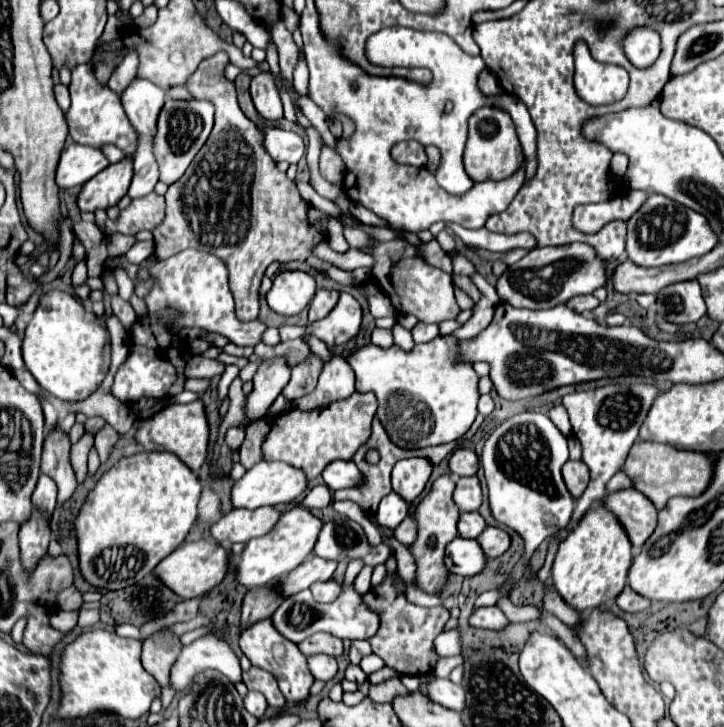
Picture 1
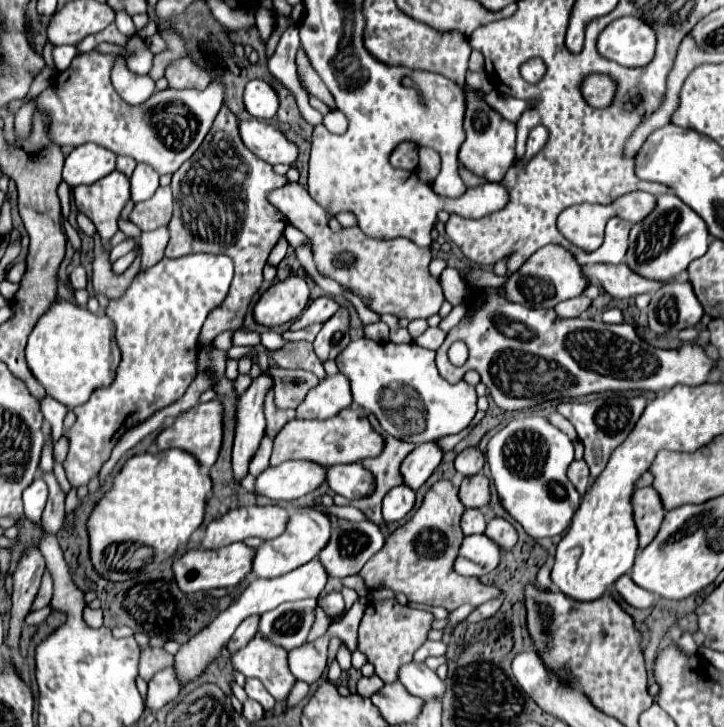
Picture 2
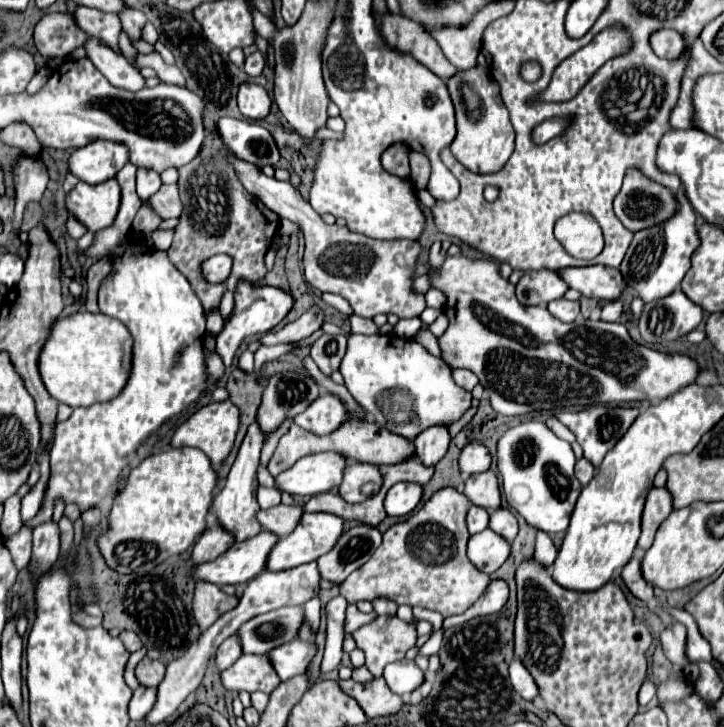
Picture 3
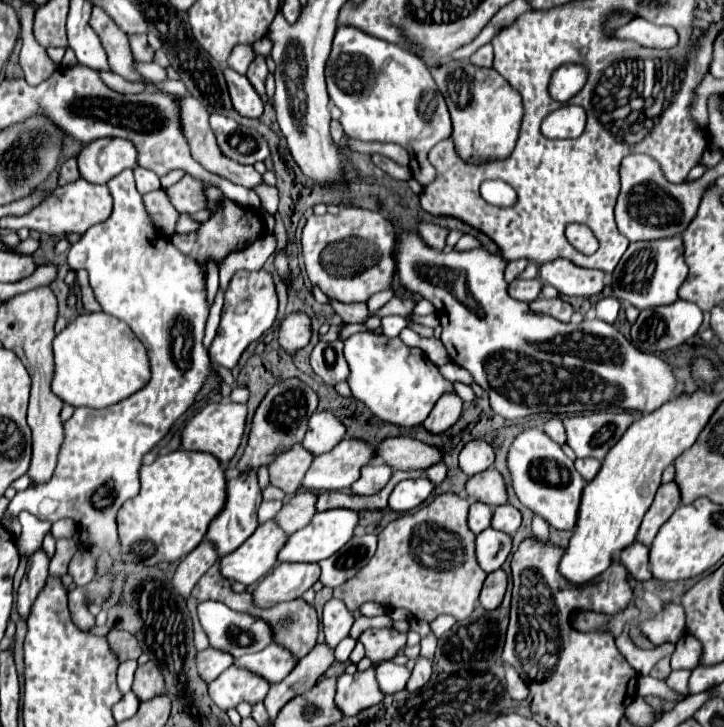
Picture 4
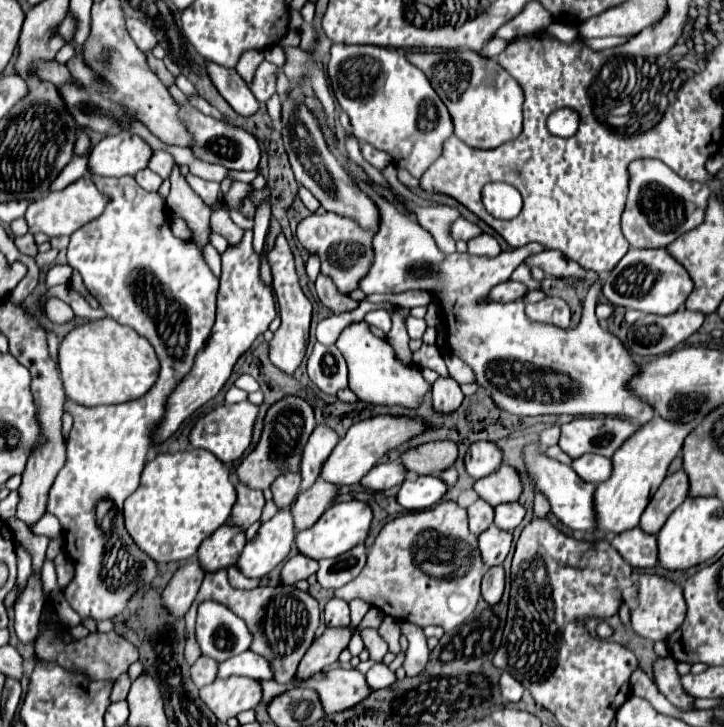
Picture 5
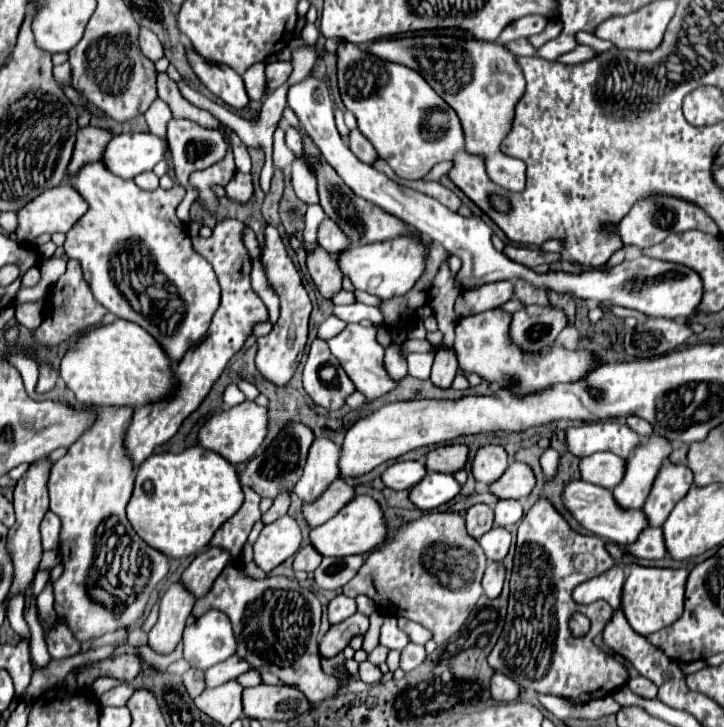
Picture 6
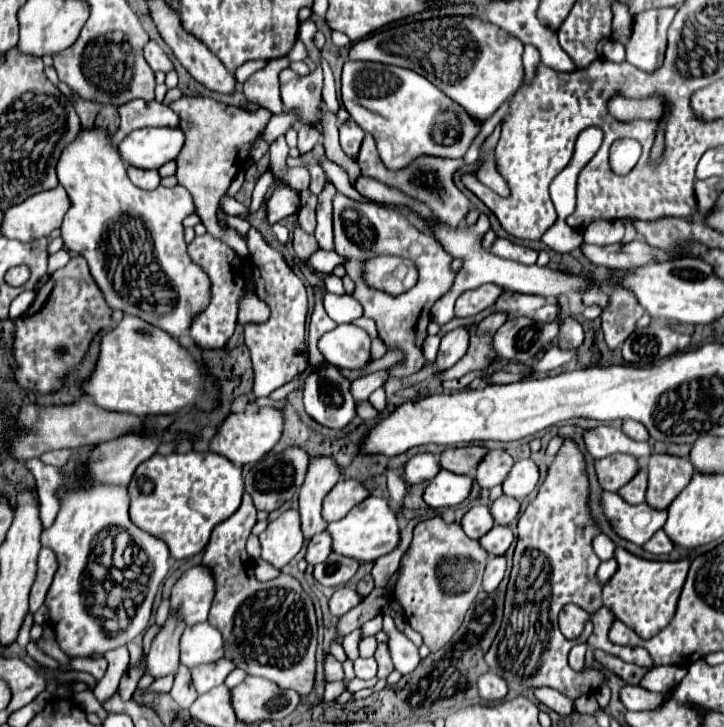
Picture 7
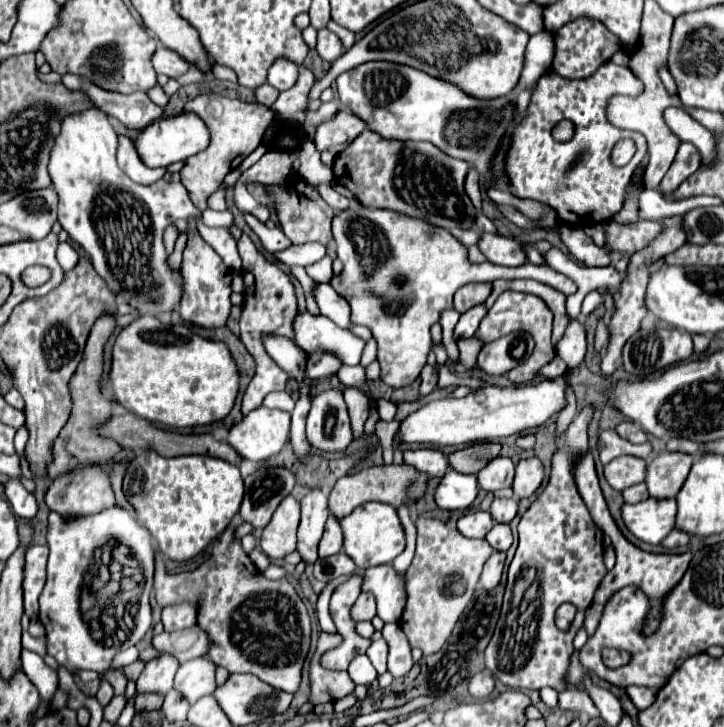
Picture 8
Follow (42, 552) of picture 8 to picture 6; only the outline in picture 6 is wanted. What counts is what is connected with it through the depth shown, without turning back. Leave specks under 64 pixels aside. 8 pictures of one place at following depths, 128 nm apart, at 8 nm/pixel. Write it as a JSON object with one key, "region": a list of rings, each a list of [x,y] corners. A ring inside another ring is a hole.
{"region":[[[48,550],[48,552],[42,554],[40,570],[48,570],[48,572],[52,572],[52,568],[54,568],[56,564],[60,564],[60,554],[58,554],[58,550]]]}

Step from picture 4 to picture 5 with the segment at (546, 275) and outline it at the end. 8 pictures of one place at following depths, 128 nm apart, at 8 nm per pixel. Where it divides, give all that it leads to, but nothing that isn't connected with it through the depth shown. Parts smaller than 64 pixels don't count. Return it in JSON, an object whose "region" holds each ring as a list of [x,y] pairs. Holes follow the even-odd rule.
{"region":[[[544,250],[540,254],[532,254],[532,256],[528,256],[524,260],[524,264],[526,266],[538,266],[548,276],[554,276],[554,278],[568,278],[568,276],[584,278],[586,276],[586,270],[584,268],[580,268],[574,260],[568,260],[558,250]]]}

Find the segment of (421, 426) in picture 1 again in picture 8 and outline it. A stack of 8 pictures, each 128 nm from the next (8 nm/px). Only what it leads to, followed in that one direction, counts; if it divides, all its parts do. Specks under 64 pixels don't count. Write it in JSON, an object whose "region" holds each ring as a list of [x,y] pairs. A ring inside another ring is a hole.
{"region":[[[308,310],[298,312],[292,322],[292,330],[296,344],[304,352],[324,354],[330,350],[348,366],[360,364],[364,340],[356,338],[352,332],[344,328],[338,328],[326,316],[310,314]],[[378,400],[378,414],[382,420],[390,422],[396,416],[396,404],[392,404],[388,400]]]}

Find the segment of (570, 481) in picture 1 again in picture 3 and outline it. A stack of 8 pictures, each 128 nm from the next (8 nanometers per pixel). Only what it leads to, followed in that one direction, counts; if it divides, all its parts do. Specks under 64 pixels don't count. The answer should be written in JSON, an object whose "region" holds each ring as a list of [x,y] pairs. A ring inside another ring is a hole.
{"region":[[[580,458],[580,460],[576,462],[576,478],[580,480],[582,486],[586,486],[586,484],[592,480],[594,472],[596,472],[596,468],[594,468],[586,458]]]}

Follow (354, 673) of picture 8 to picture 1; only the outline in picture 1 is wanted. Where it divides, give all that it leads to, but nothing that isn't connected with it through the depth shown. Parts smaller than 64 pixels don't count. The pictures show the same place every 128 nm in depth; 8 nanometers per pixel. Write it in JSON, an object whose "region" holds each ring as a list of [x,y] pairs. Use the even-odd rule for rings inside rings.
{"region":[[[432,672],[426,674],[426,688],[428,688],[428,698],[432,702],[438,702],[446,708],[460,710],[464,708],[464,688],[458,684],[452,684],[446,678],[438,678]]]}

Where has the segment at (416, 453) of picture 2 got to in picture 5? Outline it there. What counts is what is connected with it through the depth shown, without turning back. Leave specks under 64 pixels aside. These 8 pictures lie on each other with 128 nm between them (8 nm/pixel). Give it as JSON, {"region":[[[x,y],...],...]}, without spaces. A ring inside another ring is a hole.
{"region":[[[438,376],[438,380],[432,384],[432,404],[438,412],[444,412],[444,414],[450,414],[454,412],[460,402],[462,402],[464,394],[458,386],[458,382],[450,376]]]}

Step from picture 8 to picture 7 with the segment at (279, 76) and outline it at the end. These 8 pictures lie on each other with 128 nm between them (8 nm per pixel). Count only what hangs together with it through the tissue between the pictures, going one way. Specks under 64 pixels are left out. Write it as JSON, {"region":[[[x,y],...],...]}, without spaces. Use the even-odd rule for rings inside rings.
{"region":[[[292,68],[280,72],[280,94],[284,108],[294,108],[300,114],[302,124],[318,122],[318,112],[324,106],[320,98],[322,72],[314,70],[308,76],[298,76]]]}

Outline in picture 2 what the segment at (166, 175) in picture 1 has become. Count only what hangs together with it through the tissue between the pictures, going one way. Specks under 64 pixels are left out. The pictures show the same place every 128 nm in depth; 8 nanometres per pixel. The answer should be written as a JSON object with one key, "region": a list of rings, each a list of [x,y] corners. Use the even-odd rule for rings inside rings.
{"region":[[[84,52],[78,54],[70,68],[64,72],[58,72],[56,80],[52,82],[50,88],[46,88],[42,94],[36,98],[36,108],[38,112],[46,112],[50,122],[48,122],[48,138],[56,146],[80,146],[86,142],[94,142],[98,146],[110,148],[118,156],[132,156],[136,162],[146,162],[150,164],[158,174],[174,174],[202,144],[204,136],[208,134],[220,106],[222,106],[222,92],[220,84],[210,84],[206,90],[176,90],[176,88],[166,88],[166,90],[156,90],[146,102],[132,106],[124,102],[118,92],[112,88],[110,82],[110,68],[112,68],[112,56],[114,54],[98,54],[98,52]]]}

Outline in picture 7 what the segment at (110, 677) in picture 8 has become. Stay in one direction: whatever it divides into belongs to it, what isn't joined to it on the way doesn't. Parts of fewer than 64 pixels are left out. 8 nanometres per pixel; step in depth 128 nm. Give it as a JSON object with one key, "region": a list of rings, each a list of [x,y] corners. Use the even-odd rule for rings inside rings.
{"region":[[[88,658],[88,660],[72,660],[68,668],[64,670],[80,670],[80,672],[90,672],[97,681],[102,679],[107,669],[107,661],[104,658],[99,660],[93,660]]]}

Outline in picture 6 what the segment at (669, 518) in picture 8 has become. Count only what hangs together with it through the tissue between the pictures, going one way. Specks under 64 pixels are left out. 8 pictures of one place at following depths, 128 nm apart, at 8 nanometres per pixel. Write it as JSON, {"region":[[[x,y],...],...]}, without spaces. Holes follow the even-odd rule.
{"region":[[[578,480],[578,482],[572,482],[572,484],[566,486],[566,490],[564,490],[564,504],[584,528],[588,528],[592,534],[604,536],[604,538],[608,538],[610,542],[616,542],[616,544],[626,544],[626,546],[634,544],[636,538],[642,534],[642,530],[650,526],[648,518],[644,516],[644,510],[622,508],[614,500],[610,490],[594,486],[594,484],[588,484],[584,480]]]}

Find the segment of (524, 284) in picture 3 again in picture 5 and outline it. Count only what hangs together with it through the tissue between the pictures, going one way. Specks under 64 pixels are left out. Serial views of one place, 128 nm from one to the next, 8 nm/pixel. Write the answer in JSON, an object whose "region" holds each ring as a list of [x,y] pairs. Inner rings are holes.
{"region":[[[508,280],[508,282],[502,282],[490,290],[488,302],[514,302],[514,300],[520,300],[524,294],[526,294],[524,284]]]}

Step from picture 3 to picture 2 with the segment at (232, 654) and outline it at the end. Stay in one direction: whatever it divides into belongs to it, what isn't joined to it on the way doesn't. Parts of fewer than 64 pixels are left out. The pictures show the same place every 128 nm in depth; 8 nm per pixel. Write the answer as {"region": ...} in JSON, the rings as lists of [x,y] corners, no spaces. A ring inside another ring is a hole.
{"region":[[[252,616],[252,618],[248,618],[248,620],[244,620],[240,626],[238,626],[238,630],[234,632],[234,636],[230,638],[230,642],[228,642],[228,652],[230,654],[234,654],[234,652],[238,652],[238,650],[242,650],[252,638],[254,638],[254,634],[256,634],[256,624],[258,624],[258,618],[260,616]]]}

